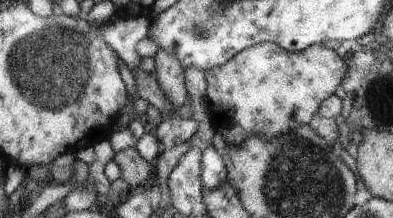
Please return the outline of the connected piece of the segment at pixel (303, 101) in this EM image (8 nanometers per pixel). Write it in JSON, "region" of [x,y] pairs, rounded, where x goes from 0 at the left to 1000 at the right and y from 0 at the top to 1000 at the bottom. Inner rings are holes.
{"region":[[[659,197],[598,252],[583,289],[527,326],[524,495],[547,606],[565,615],[580,665],[611,665],[639,619],[687,638],[786,573],[809,532],[819,468],[852,436],[885,326],[878,266],[865,266],[847,225],[827,220],[817,197],[748,243],[733,243],[700,197]]]}

